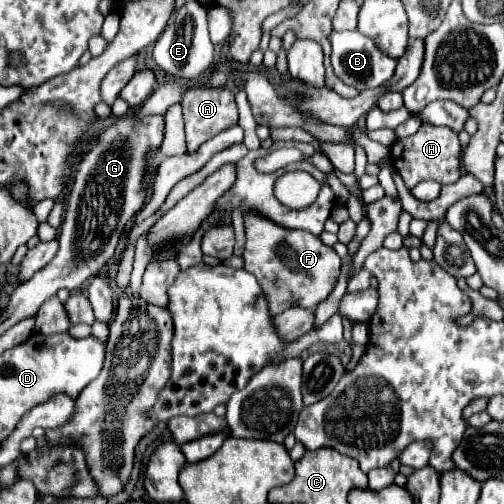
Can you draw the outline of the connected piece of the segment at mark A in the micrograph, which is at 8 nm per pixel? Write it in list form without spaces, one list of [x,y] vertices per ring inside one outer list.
[[[189,89],[181,101],[187,133],[187,153],[195,153],[207,139],[237,125],[235,95],[229,89]]]

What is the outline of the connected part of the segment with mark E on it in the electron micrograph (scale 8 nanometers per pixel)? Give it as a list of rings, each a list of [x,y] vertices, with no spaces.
[[[189,1],[179,11],[175,11],[175,21],[171,21],[165,27],[165,31],[161,33],[161,37],[153,47],[153,59],[163,71],[171,73],[177,81],[183,83],[197,79],[211,67],[213,43],[207,31],[207,11],[199,1]]]

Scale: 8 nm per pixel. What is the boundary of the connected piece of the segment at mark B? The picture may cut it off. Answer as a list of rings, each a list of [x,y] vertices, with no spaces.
[[[333,31],[329,35],[329,43],[331,43],[331,49],[333,49],[331,65],[333,65],[335,75],[341,77],[341,81],[345,85],[355,87],[357,91],[381,87],[395,73],[397,61],[393,57],[389,57],[387,53],[383,53],[369,37],[365,37],[359,31]]]

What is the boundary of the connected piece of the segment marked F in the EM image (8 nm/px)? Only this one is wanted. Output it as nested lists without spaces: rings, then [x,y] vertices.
[[[247,211],[245,239],[247,241],[243,253],[243,261],[245,261],[243,269],[257,277],[257,283],[261,285],[265,299],[269,301],[271,315],[277,315],[287,307],[315,309],[333,291],[339,279],[341,261],[337,259],[333,247],[327,247],[319,237],[307,231],[285,229],[269,221],[261,213]]]

